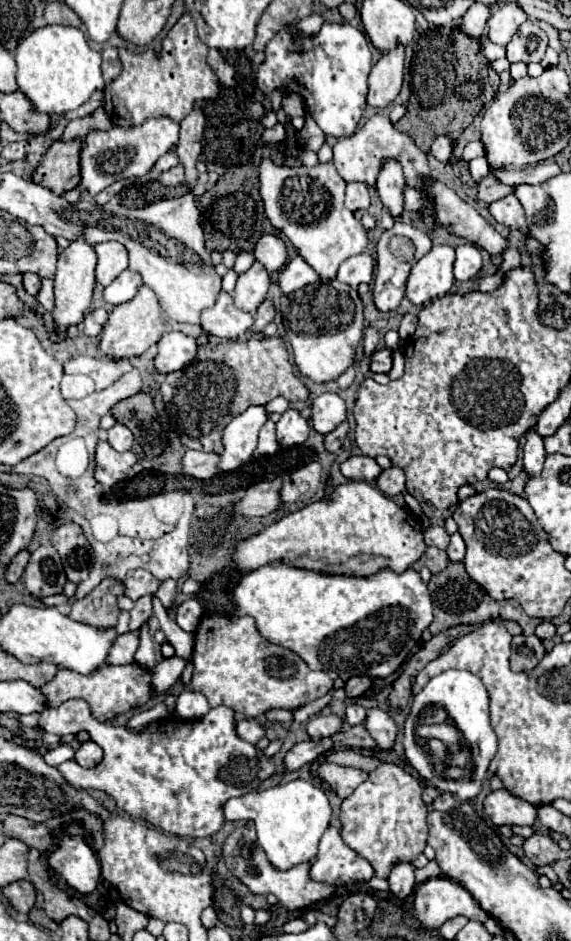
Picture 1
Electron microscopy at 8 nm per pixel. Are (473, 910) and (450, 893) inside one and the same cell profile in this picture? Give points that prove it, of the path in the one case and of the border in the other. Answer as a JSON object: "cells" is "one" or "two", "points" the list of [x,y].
{"cells":"one","points":[[460,905]]}

